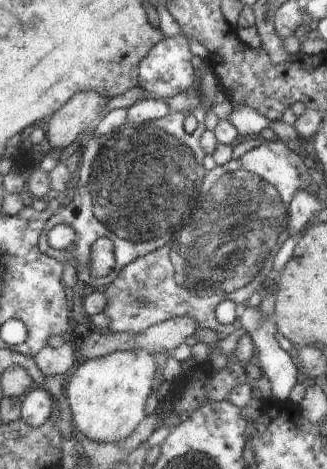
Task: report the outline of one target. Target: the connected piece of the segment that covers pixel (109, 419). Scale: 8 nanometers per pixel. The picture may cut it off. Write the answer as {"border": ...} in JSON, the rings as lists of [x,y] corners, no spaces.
{"border":[[[146,350],[118,351],[77,363],[65,381],[65,395],[62,395],[63,404],[72,411],[75,428],[88,440],[110,444],[139,433],[136,426],[148,416],[145,406],[156,368],[153,356]]]}

